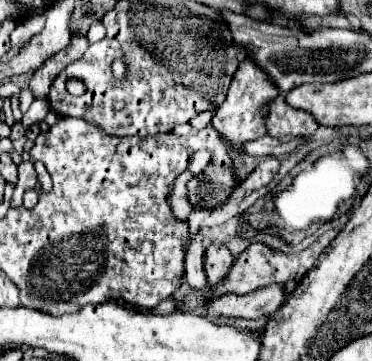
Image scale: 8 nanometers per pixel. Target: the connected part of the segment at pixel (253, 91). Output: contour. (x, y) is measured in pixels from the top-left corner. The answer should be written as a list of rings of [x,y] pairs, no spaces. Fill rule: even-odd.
[[[246,57],[232,83],[230,83],[230,89],[228,89],[228,95],[226,95],[226,101],[218,107],[214,119],[212,119],[212,125],[220,131],[222,137],[226,137],[234,147],[238,147],[238,143],[246,143],[248,139],[258,139],[260,135],[266,133],[266,127],[264,127],[264,117],[268,115],[266,111],[266,105],[276,99],[280,95],[280,89],[276,87],[276,83],[272,83],[272,79],[268,77],[268,73],[264,69],[260,69],[250,57]]]

